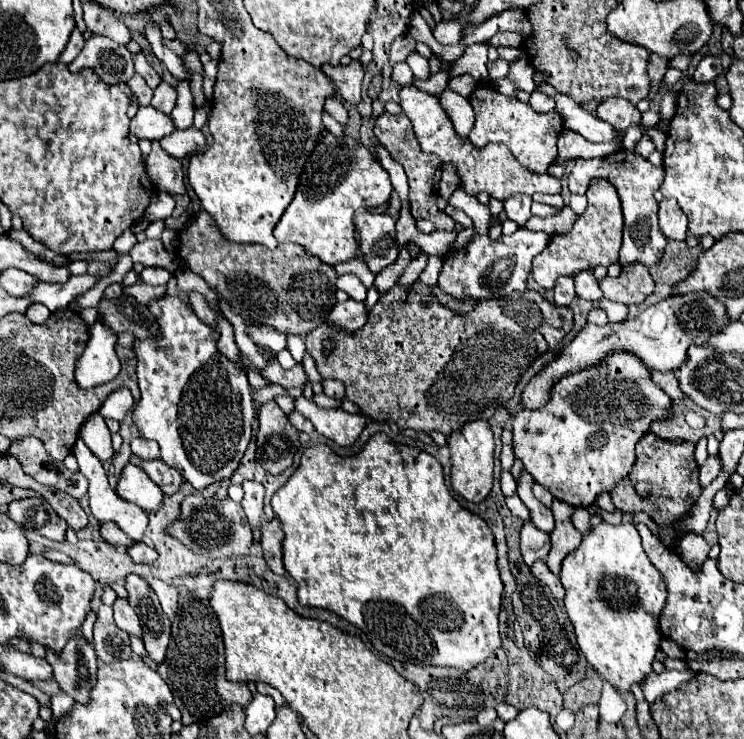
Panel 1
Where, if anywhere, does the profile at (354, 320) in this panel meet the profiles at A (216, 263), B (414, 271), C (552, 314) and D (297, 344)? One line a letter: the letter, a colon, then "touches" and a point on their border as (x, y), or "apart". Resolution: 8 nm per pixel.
A: touches (330, 312)
B: apart
C: touches (346, 328)
D: apart

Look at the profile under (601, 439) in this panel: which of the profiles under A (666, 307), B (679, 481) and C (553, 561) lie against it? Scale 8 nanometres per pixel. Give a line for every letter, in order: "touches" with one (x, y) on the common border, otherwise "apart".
A: touches (587, 367)
B: touches (633, 463)
C: touches (566, 502)

